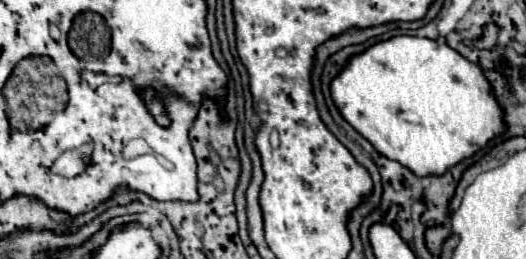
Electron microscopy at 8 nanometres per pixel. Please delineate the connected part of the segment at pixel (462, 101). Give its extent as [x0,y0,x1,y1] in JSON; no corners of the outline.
[330,36,506,176]

